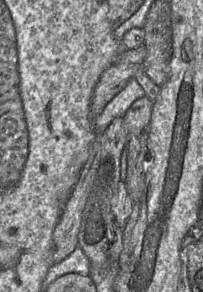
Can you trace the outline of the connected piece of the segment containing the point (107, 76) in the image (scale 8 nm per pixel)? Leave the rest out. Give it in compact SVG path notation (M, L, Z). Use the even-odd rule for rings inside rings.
M114 64L102 73L95 86L91 100L90 111L92 119L95 120L101 114L105 105L107 105L139 71L142 71L142 64Z

